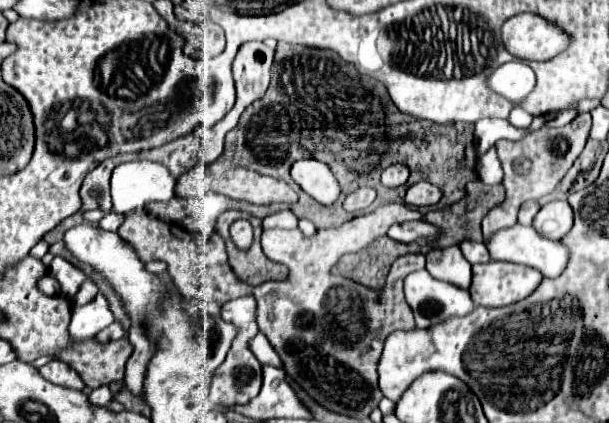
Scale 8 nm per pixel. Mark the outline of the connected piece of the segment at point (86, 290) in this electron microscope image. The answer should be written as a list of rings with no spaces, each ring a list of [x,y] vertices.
[[[85,280],[85,284],[81,286],[81,290],[79,290],[79,292],[75,294],[75,298],[73,298],[73,308],[79,308],[79,306],[89,304],[89,302],[95,298],[95,294],[97,294],[97,286],[95,286],[93,282]]]

